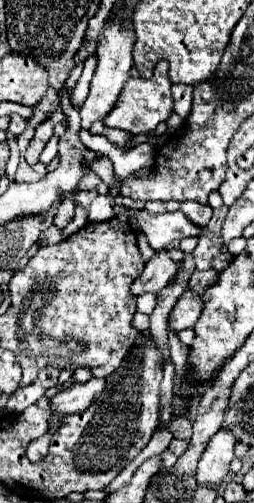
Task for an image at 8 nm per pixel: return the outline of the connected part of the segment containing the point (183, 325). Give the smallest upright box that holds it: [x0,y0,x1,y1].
[167,289,203,333]

